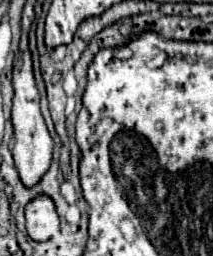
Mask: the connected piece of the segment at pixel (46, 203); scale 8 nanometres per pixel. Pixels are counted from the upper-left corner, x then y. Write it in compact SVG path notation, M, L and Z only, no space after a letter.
M35 198L25 208L27 232L31 240L49 240L59 232L59 216L51 198Z

